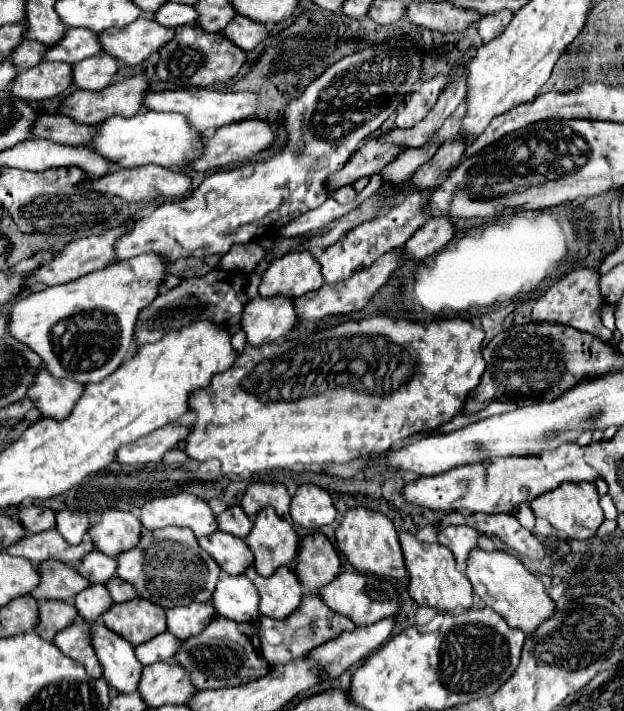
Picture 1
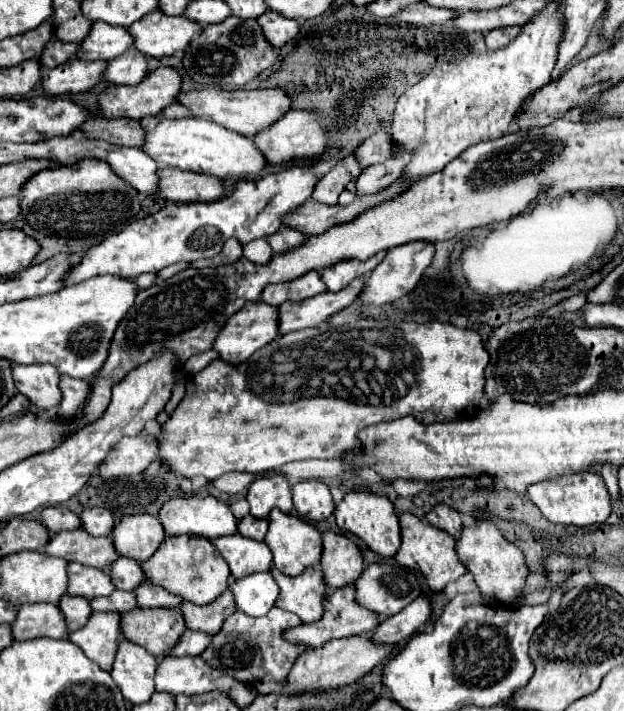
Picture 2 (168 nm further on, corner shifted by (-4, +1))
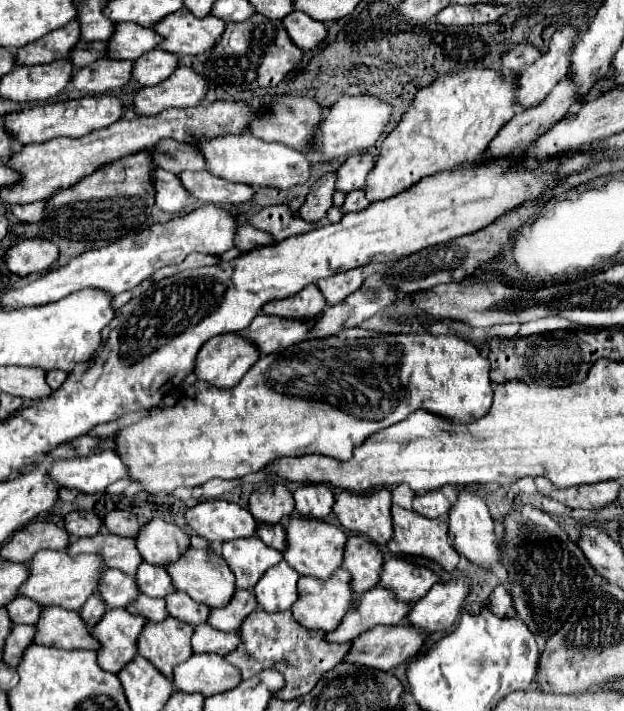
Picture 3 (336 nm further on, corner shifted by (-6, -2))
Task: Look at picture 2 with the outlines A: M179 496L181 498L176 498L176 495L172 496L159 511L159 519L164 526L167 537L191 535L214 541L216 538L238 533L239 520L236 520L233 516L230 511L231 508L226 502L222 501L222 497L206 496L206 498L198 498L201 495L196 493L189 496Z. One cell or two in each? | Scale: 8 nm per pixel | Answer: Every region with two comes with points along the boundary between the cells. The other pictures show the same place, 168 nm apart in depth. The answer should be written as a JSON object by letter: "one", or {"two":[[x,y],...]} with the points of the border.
{"A":"one"}

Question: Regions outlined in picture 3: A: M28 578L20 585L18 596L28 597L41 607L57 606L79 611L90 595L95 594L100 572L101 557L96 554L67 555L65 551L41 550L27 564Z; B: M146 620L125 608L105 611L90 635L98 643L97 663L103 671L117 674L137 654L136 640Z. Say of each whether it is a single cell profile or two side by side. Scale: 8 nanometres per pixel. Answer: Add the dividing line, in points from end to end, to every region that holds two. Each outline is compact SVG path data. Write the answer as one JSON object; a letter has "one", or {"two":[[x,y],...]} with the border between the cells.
{"A":"one","B":"one"}

